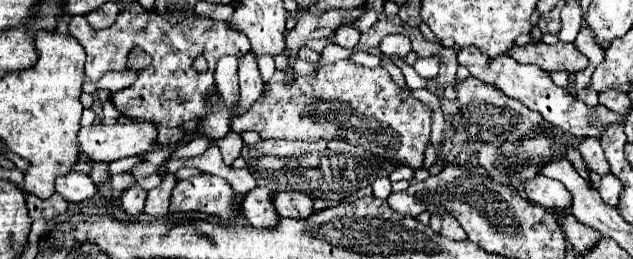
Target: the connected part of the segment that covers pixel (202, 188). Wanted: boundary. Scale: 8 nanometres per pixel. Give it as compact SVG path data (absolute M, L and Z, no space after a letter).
M197 173L180 180L171 195L171 211L203 211L213 217L229 219L235 213L237 197L223 178L209 173Z

